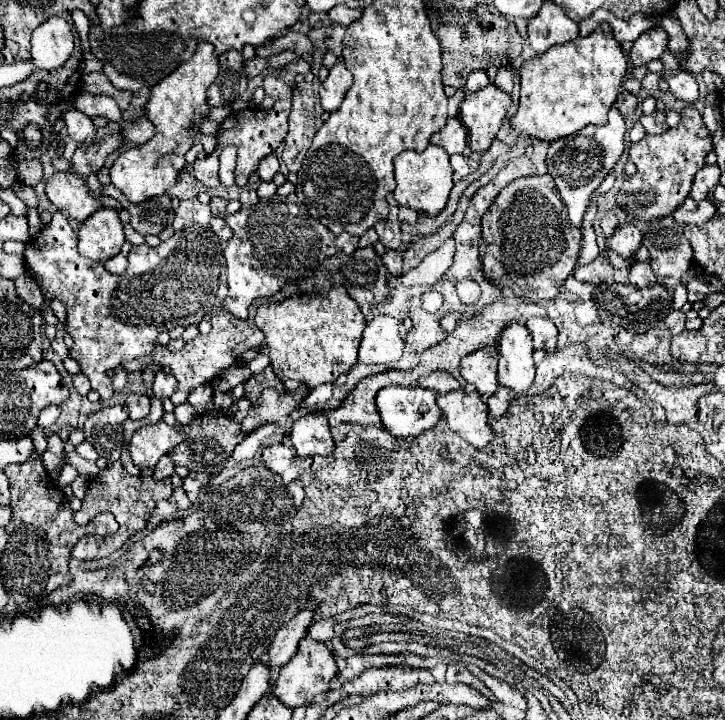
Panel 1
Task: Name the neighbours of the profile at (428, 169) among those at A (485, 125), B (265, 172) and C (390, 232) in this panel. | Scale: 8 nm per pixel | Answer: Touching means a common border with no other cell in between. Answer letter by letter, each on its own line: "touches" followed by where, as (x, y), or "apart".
A: apart
B: apart
C: touches (395, 199)

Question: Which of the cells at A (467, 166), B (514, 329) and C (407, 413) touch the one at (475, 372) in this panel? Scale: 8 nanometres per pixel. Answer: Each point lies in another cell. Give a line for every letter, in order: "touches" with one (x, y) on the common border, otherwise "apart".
A: apart
B: touches (497, 365)
C: apart

